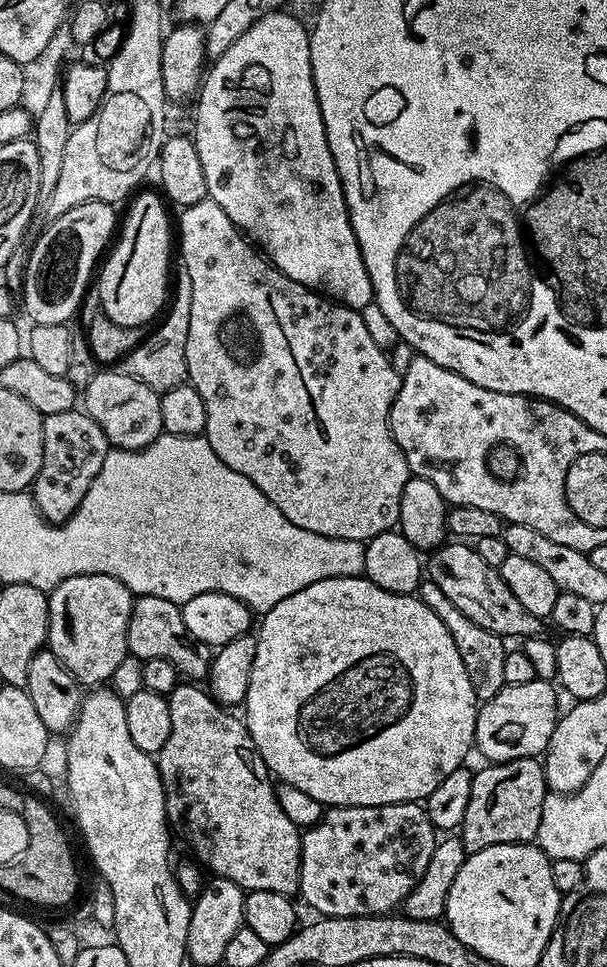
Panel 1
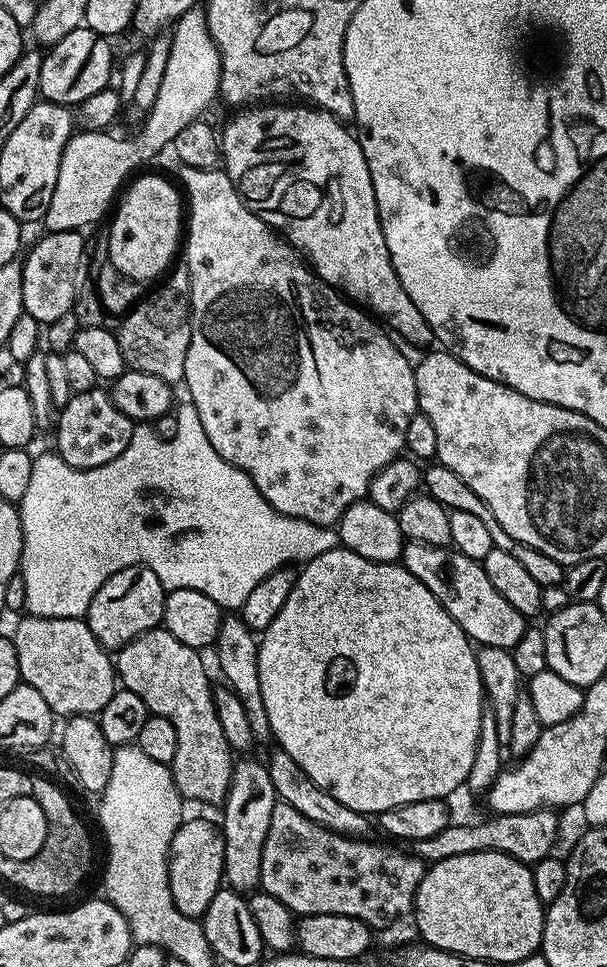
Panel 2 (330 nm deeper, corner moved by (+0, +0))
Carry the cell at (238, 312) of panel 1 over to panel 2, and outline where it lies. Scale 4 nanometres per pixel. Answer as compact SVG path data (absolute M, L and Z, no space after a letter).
M181 167L179 171L184 179L187 212L186 243L182 248L182 260L192 275L192 337L186 350L186 370L182 381L183 387L188 387L187 399L194 410L198 410L198 418L202 422L202 430L206 430L206 438L210 438L210 446L214 446L214 450L218 450L218 454L222 454L226 462L230 462L235 468L241 468L252 479L254 486L258 486L262 498L266 498L266 502L274 506L274 510L287 516L302 518L306 522L335 525L348 507L367 497L374 474L378 474L382 466L397 459L405 451L406 426L410 426L410 418L418 412L415 367L406 362L406 358L402 358L398 346L394 346L392 336L365 309L353 304L331 288L325 280L320 279L301 259L296 249L277 234L263 216L248 209L239 190L233 186L232 179L224 171L186 167Z

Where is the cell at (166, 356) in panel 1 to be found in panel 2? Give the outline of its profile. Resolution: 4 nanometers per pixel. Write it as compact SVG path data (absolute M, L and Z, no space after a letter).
M177 263L167 273L164 282L161 288L156 288L153 292L151 289L119 321L121 324L116 337L122 346L124 363L131 371L155 374L157 378L176 386L184 379L186 350L192 337L192 275L187 264Z

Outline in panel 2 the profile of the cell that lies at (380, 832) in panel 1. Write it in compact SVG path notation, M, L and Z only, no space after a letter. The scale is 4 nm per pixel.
M277 802L274 814L270 814L270 830L262 846L262 866L260 867L260 888L278 902L287 906L297 917L314 914L342 914L363 920L373 929L379 930L383 924L392 924L399 916L413 911L416 891L420 878L426 871L425 861L415 854L407 856L395 852L384 844L371 844L368 838L353 838L319 828L310 822L294 806Z

